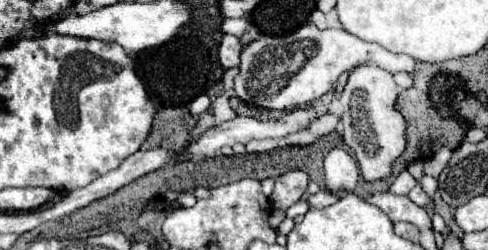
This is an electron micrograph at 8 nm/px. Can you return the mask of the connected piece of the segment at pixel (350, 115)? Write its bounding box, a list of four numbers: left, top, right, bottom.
[340,65,406,181]

